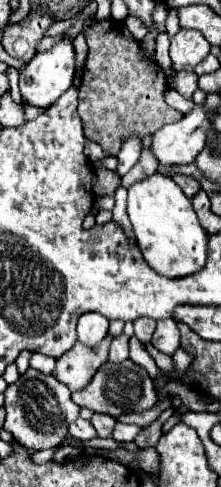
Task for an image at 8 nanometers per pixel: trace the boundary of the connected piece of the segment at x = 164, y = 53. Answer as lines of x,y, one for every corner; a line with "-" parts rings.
159,33
157,35
157,49
155,49
155,59
163,69
171,67
171,59
169,59
169,37
167,33

